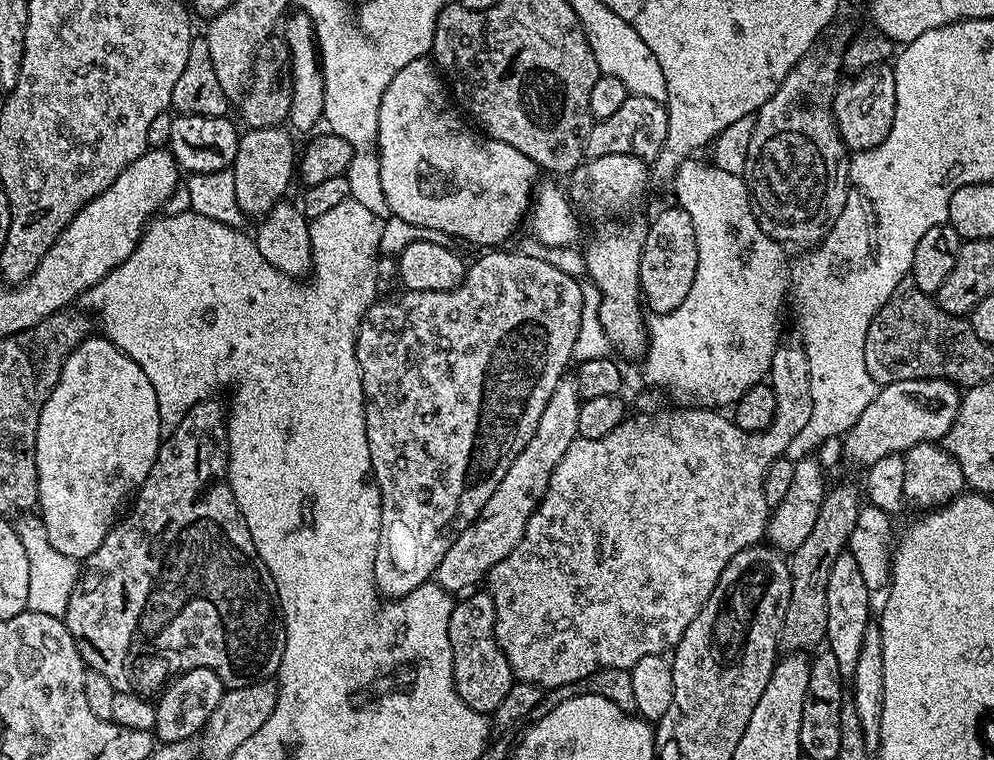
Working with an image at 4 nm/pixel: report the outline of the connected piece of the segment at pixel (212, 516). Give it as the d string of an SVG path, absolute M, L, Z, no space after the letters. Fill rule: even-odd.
M216 398L198 400L185 416L179 417L177 424L180 425L169 436L167 433L166 439L161 443L154 466L131 505L132 513L130 513L130 508L123 519L113 524L102 546L98 546L98 550L94 550L94 554L90 554L88 559L83 561L80 578L76 581L74 590L68 599L62 619L64 625L70 630L85 665L91 671L106 674L106 678L110 678L110 686L114 686L117 692L133 692L148 698L159 693L181 672L189 672L195 668L214 670L218 678L222 678L225 689L260 684L263 680L272 680L280 671L280 663L286 646L286 630L284 629L284 617L280 615L280 599L276 597L274 578L270 578L270 570L266 570L266 562L262 562L250 538L246 518L242 518L242 510L234 498L234 490L228 481L226 408L218 401L219 399Z

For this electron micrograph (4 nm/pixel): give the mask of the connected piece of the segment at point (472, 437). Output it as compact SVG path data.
M488 250L485 256L480 256L476 261L467 265L464 273L464 281L450 290L434 290L433 292L409 292L405 291L404 296L397 300L377 299L376 303L368 307L368 312L364 316L364 321L360 324L360 329L356 335L356 357L360 367L360 377L362 378L362 394L364 395L364 417L366 418L366 438L370 446L370 458L372 459L372 474L375 479L378 490L380 491L380 537L378 538L378 550L374 554L374 578L376 579L376 590L381 597L399 598L405 596L407 592L412 592L418 586L429 583L436 575L436 567L442 562L446 550L456 541L456 535L468 524L473 524L483 512L490 494L498 490L498 482L506 478L506 470L510 470L510 462L522 454L522 446L534 438L534 430L538 426L538 418L542 418L542 410L546 410L546 402L550 402L550 394L554 394L554 386L565 379L568 364L573 363L572 351L574 350L574 341L578 339L578 322L582 322L582 290L580 289L580 280L572 277L570 273L563 272L556 264L551 264L548 260L543 260L540 256L531 256L528 252L500 252L504 250Z

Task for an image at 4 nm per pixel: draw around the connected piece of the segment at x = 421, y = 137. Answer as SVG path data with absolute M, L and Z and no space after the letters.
M421 58L410 62L410 66L402 66L402 70L398 70L398 74L394 74L394 82L390 82L390 86L386 86L386 94L382 94L382 106L378 110L378 142L380 143L382 191L386 194L386 202L390 202L392 215L402 218L414 226L422 226L430 230L442 230L450 238L456 239L457 236L458 239L469 240L472 244L488 244L484 246L503 245L500 243L503 240L510 239L515 234L516 227L523 220L525 223L526 217L530 212L530 205L534 199L534 189L538 184L538 179L536 180L536 175L538 175L536 163L530 158L526 158L526 154L522 154L519 150L514 150L514 146L510 146L506 142L498 142L491 138L485 138L481 135L465 119L461 109L450 99L449 89L446 87L441 73L431 59Z

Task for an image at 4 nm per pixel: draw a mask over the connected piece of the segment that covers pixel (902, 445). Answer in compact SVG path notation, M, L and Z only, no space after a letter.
M938 378L896 380L893 384L883 385L878 396L881 401L892 400L892 412L883 408L880 402L873 402L864 410L862 418L858 418L858 422L854 422L852 429L843 437L843 459L852 464L867 466L878 462L878 458L903 454L910 446L924 440L943 441L950 426L954 426L954 418L958 418L961 395L957 385Z

